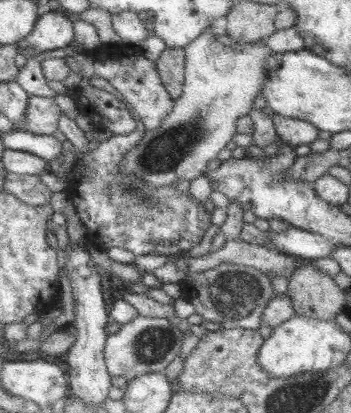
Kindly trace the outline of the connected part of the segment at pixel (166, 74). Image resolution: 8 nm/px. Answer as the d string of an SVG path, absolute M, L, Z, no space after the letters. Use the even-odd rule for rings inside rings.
M168 44L157 59L157 69L165 87L176 100L183 95L187 56L185 48L170 47Z

